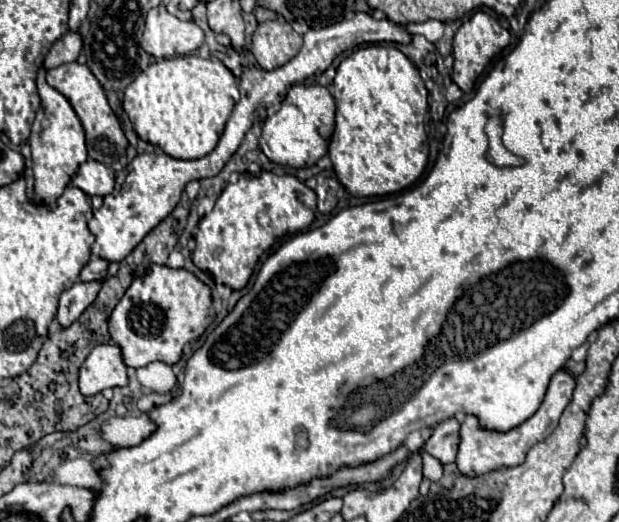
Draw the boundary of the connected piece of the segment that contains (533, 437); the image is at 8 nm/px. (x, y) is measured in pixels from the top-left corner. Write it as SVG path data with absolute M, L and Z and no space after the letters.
M560 369L552 377L552 381L548 385L548 391L546 391L546 397L544 397L540 409L536 411L536 415L532 415L522 425L510 429L508 433L486 431L478 425L478 419L474 419L472 415L456 415L456 419L460 423L460 443L458 443L458 455L456 455L458 471L466 477L478 477L478 475L486 475L486 473L496 471L496 469L522 465L530 447L534 447L536 443L546 439L556 429L564 407L570 403L572 391L574 391L574 377Z

